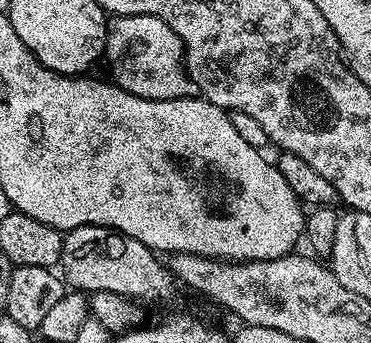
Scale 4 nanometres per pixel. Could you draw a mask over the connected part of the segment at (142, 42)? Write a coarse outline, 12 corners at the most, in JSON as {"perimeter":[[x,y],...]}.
{"perimeter":[[116,16],[105,64],[150,100],[197,89],[181,38],[156,16]]}

